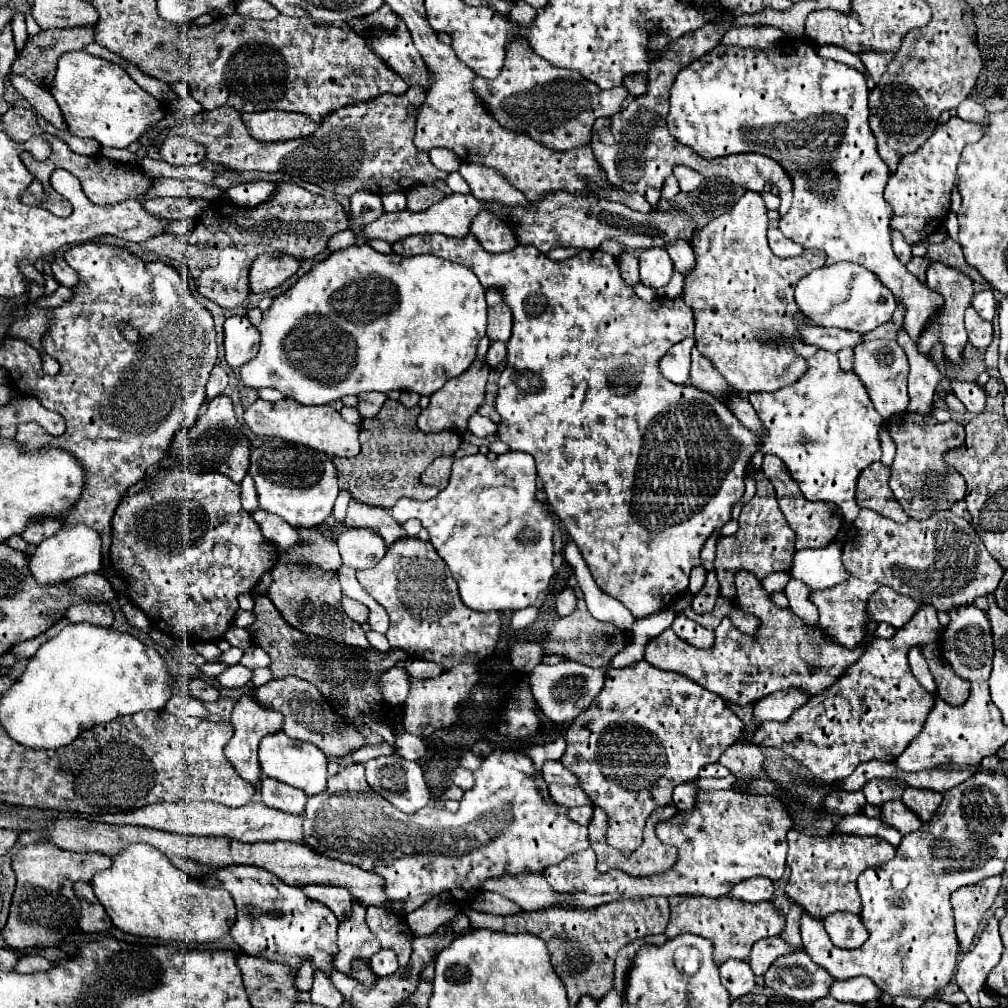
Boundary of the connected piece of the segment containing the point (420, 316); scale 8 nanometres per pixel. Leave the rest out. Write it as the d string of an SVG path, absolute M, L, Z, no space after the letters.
M363 245L363 247L347 247L341 251L331 253L327 259L313 265L297 283L293 283L283 295L277 295L273 299L273 305L263 313L263 319L257 327L261 335L261 347L255 359L245 363L239 369L239 377L245 387L249 389L261 389L261 387L273 387L285 393L287 397L303 403L303 405L327 405L331 401L337 401L345 395L359 395L365 391L381 391L389 393L393 389L399 391L415 391L419 395L433 395L439 391L449 379L459 377L463 371L469 369L469 365L475 359L477 345L485 337L485 325L487 325L487 303L485 303L485 289L481 287L479 279L473 271L467 267L435 257L435 255L415 255L415 257L401 257L401 255L383 255L375 249Z

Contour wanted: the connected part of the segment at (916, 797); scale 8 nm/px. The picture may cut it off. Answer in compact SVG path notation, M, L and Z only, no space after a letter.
M907 787L907 791L903 791L903 803L911 811L915 811L919 819L923 819L925 823L935 815L941 799L943 799L943 793L937 793L937 791L915 789L915 787Z

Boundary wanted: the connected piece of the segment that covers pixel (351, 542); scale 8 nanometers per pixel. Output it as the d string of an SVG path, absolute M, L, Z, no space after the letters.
M347 529L337 537L343 565L353 569L371 569L375 567L387 547L379 535L367 529Z

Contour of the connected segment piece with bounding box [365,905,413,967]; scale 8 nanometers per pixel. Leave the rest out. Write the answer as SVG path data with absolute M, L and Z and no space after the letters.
M369 905L365 923L369 925L371 933L379 939L383 949L393 949L399 957L399 967L405 967L411 957L411 939L413 933L409 931L407 923L399 915L387 915L379 907Z

